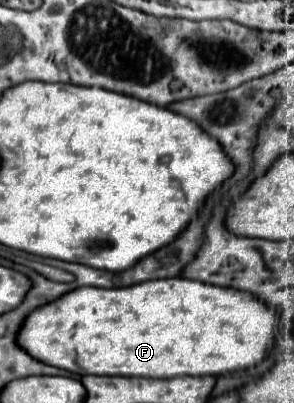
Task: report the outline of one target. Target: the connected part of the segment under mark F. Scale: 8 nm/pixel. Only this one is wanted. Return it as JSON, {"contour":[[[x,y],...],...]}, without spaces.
{"contour":[[[184,277],[144,281],[120,289],[82,287],[66,293],[50,305],[40,305],[26,325],[18,329],[18,345],[38,361],[78,375],[124,375],[124,377],[178,377],[178,375],[220,375],[260,363],[266,357],[272,337],[278,335],[278,313],[256,297],[238,289],[198,283]]]}

